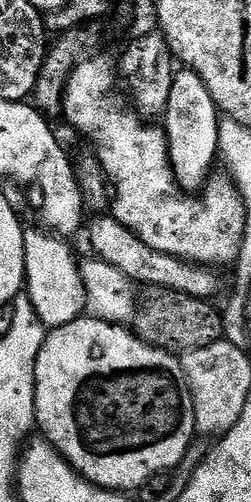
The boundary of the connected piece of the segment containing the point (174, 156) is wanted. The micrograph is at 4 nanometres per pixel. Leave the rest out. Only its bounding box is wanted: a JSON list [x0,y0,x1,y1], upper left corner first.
[165,69,221,192]

